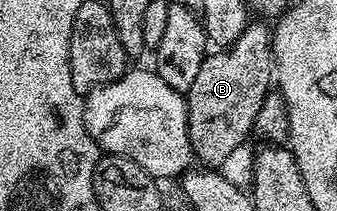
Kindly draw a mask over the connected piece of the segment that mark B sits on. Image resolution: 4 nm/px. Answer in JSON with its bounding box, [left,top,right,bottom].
[185,21,275,168]

